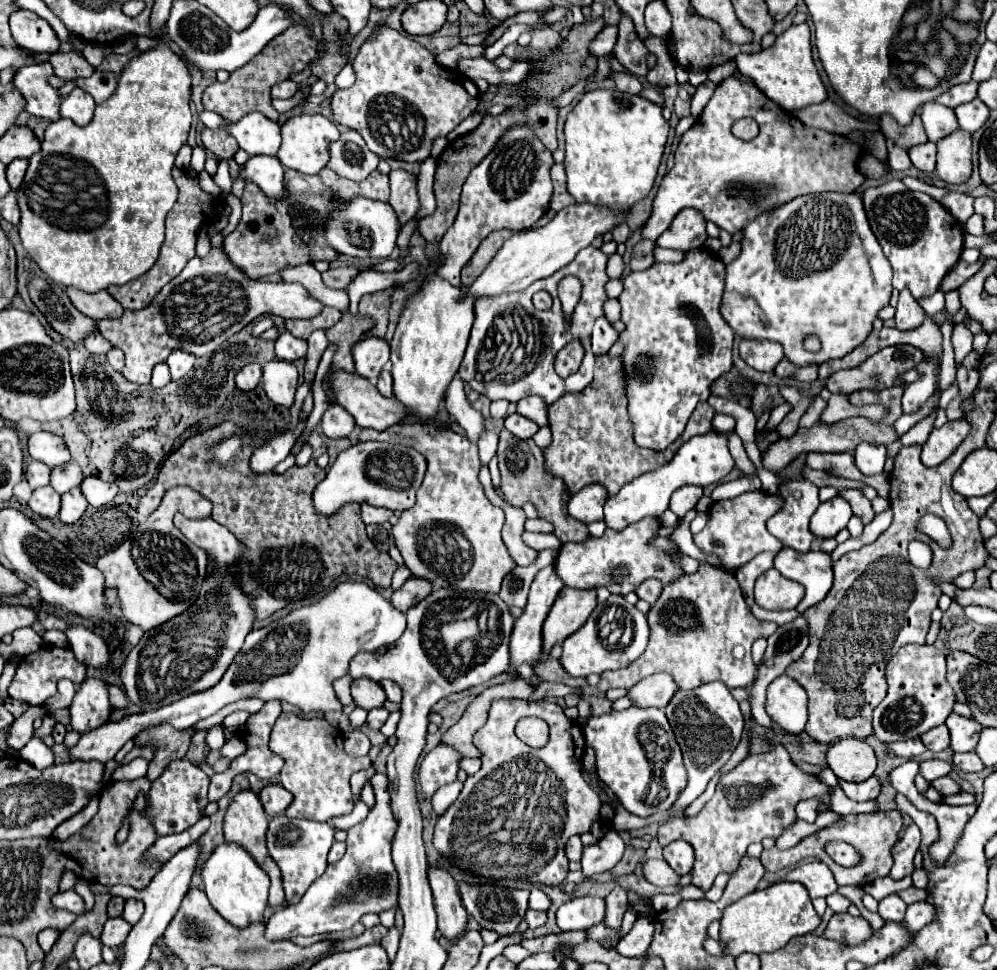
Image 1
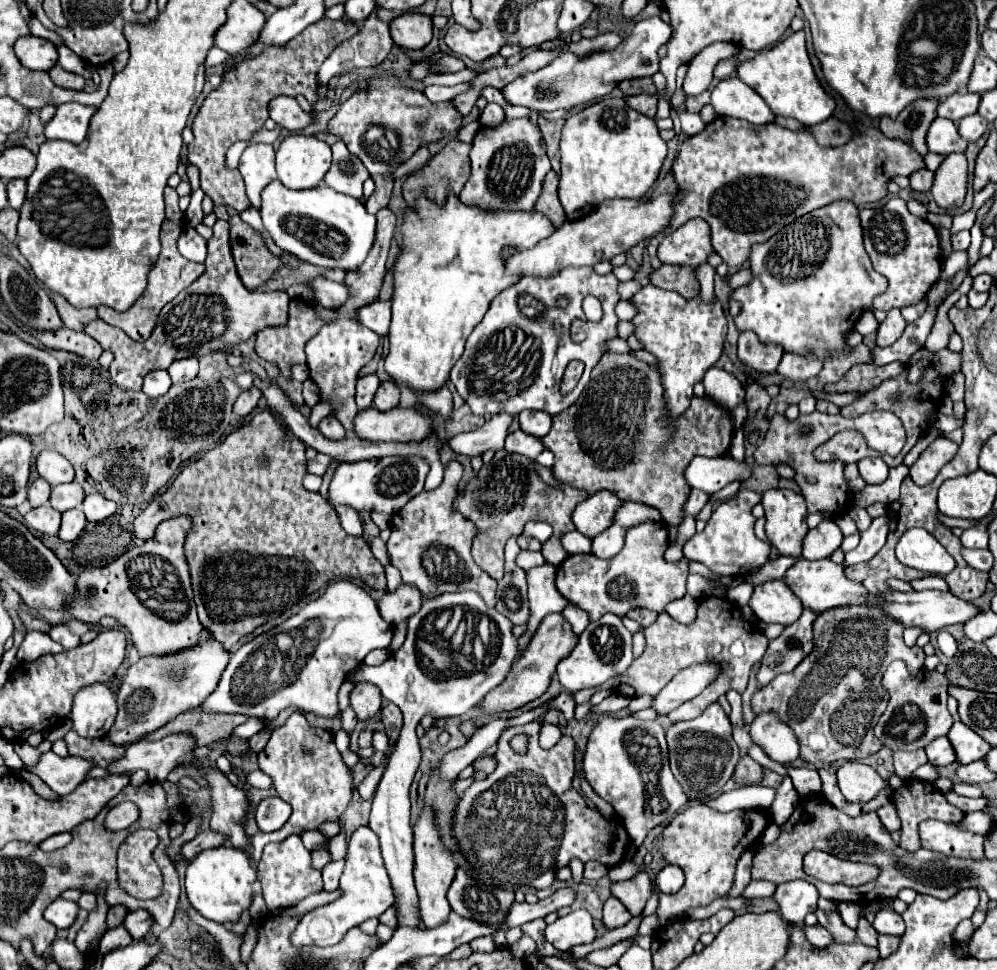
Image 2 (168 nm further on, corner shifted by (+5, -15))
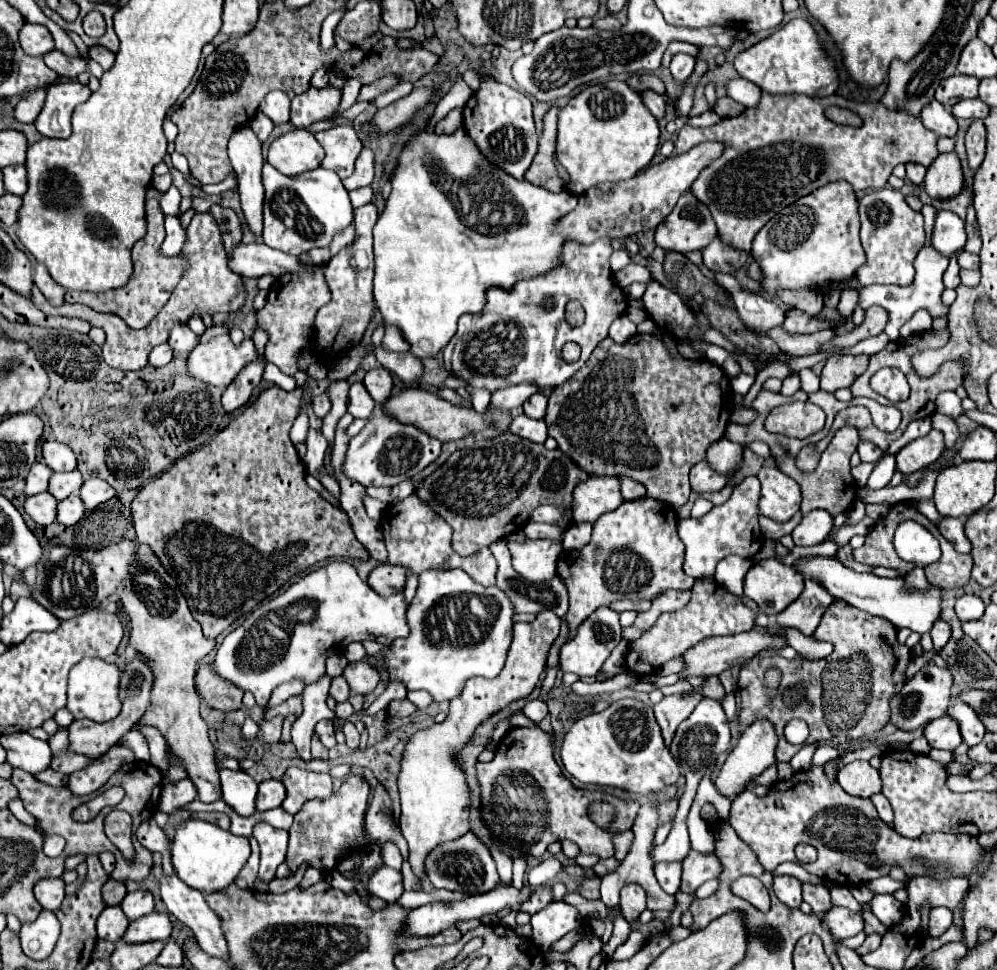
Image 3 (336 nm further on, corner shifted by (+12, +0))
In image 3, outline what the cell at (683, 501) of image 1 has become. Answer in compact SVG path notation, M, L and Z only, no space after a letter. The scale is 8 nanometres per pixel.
M700 461L690 471L690 487L694 493L708 493L708 491L720 491L726 485L726 477L720 477L714 473L706 461Z

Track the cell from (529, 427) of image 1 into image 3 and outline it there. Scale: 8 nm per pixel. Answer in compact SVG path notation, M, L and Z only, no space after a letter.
M518 415L512 419L510 423L510 431L524 437L524 439L530 439L534 443L544 443L546 441L546 425L544 421L536 421L536 419L530 419L526 415Z

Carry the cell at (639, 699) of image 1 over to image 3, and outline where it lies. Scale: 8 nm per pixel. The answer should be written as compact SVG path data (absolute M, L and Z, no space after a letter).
M748 631L748 633L738 633L738 635L730 635L730 637L708 637L700 643L696 643L692 649L686 649L682 655L684 661L684 669L678 673L680 681L686 681L688 677L712 677L712 675L720 675L722 671L754 657L756 653L760 653L762 649L770 649L770 647L784 647L786 643L780 637L770 637L762 631Z

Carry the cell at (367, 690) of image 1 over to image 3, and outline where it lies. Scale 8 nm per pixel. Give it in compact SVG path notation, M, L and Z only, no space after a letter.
M362 659L362 661L350 663L344 669L344 679L348 681L350 691L354 691L358 695L368 695L380 683L380 673L366 659Z

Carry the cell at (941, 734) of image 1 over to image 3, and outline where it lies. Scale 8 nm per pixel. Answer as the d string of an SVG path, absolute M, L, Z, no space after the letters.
M948 715L928 723L924 729L924 737L930 743L930 747L946 749L946 751L954 751L962 743L958 723Z

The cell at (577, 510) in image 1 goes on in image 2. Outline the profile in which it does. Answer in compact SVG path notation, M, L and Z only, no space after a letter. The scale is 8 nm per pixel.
M609 490L595 492L593 496L583 500L581 504L577 504L577 508L573 512L575 528L581 534L585 534L587 538L601 534L603 530L607 530L613 524L615 514L621 504L623 502Z

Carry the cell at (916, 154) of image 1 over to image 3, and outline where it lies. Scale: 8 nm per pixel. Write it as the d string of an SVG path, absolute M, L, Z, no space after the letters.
M908 163L906 165L906 177L912 181L912 183L922 183L924 181L924 175L926 175L926 167L922 165L916 165L916 163Z

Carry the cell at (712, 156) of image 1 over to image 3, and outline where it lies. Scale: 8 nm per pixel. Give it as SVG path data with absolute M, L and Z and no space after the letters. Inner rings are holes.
M762 93L760 105L754 109L744 109L738 117L724 117L718 123L696 129L684 125L676 137L676 153L682 155L688 149L706 143L706 141L720 141L724 143L724 153L708 165L698 179L692 183L692 195L704 203L712 219L718 227L718 237L724 245L732 245L750 253L754 235L784 207L798 201L800 197L832 183L832 181L848 181L854 191L858 189L882 189L898 163L920 163L928 167L936 157L936 139L938 135L928 131L918 117L912 117L902 111L890 111L882 103L854 103L840 95L830 97L806 97L806 95L770 95ZM832 105L848 107L862 119L862 127L850 125L836 125L832 123L824 111Z

